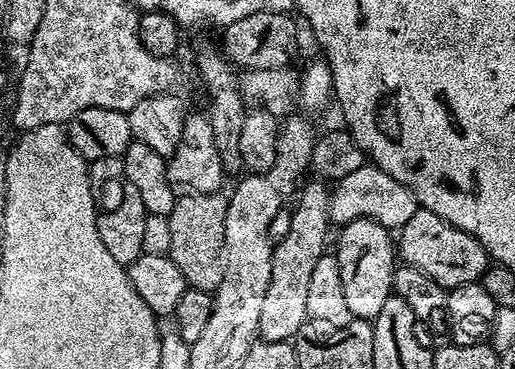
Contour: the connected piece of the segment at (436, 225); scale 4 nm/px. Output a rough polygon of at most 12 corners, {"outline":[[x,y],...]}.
{"outline":[[418,206],[400,259],[446,290],[478,283],[489,253]]}

